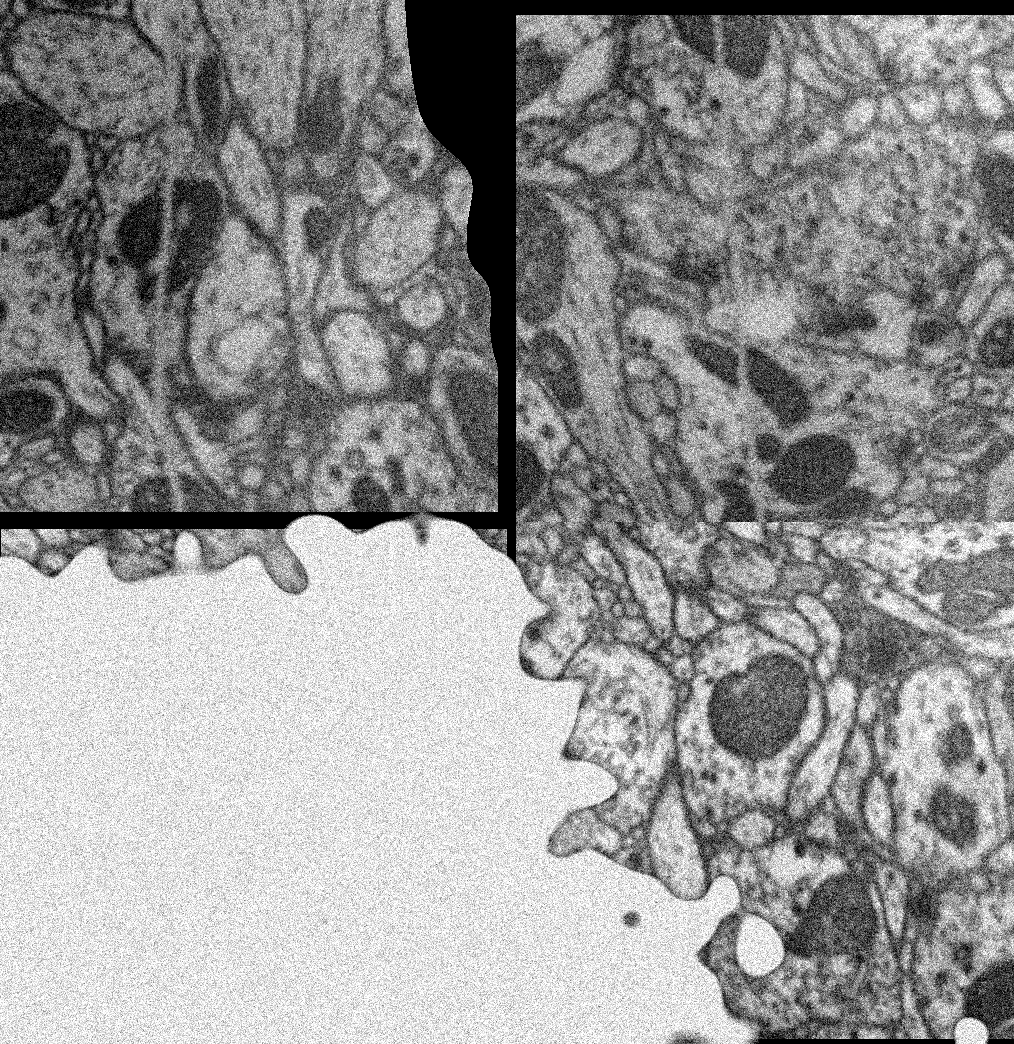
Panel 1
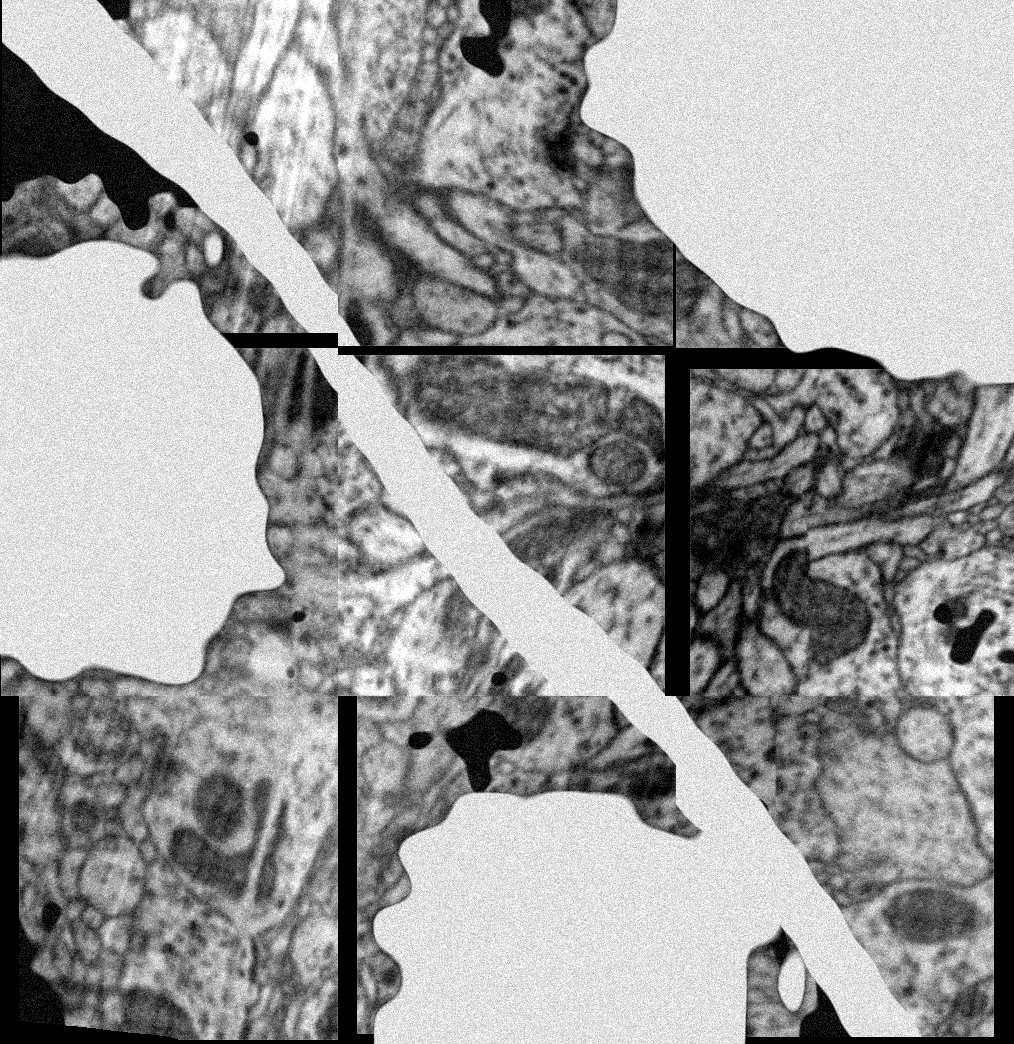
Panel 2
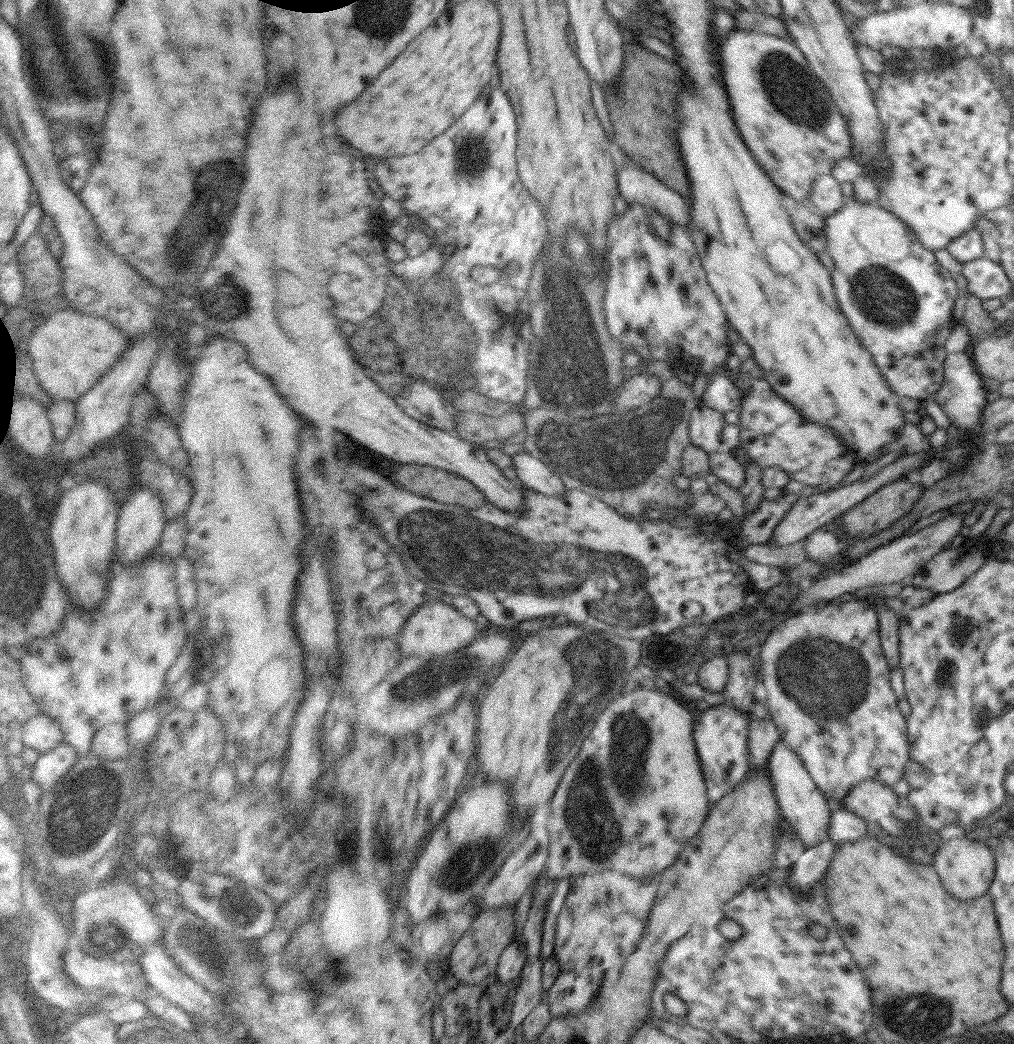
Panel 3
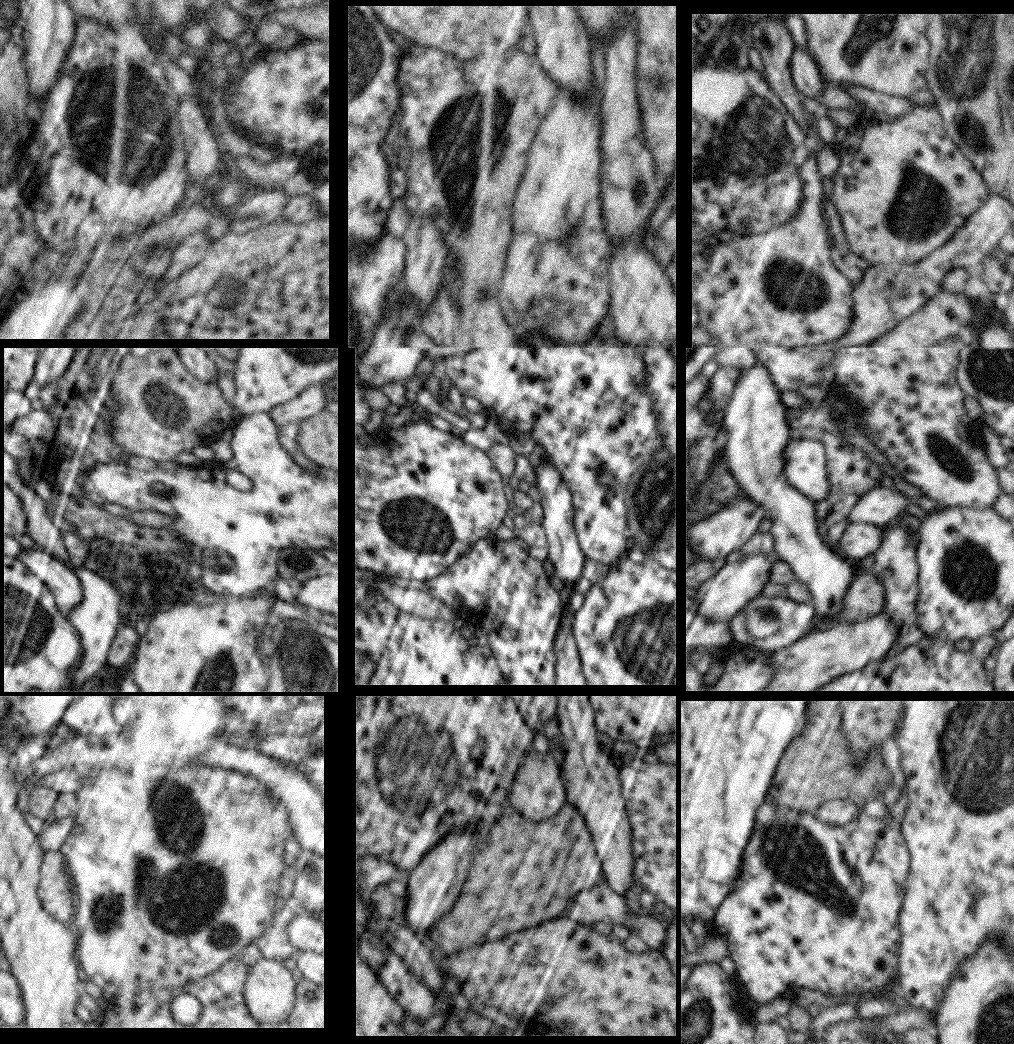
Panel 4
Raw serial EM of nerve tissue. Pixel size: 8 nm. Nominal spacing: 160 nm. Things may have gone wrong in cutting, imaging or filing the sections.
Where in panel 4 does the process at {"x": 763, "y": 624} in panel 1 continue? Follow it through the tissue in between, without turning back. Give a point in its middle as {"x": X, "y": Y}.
{"x": 66, "y": 587}

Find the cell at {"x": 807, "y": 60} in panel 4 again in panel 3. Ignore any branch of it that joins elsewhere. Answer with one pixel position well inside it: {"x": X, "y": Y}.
{"x": 721, "y": 737}

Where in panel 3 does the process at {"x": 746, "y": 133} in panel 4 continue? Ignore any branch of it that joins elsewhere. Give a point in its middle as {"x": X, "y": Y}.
{"x": 797, "y": 987}

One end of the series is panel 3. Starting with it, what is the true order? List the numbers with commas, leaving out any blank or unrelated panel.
3, 2, 1, 4

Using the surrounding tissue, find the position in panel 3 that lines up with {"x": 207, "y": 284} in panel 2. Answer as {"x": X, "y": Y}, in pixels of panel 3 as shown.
{"x": 193, "y": 485}

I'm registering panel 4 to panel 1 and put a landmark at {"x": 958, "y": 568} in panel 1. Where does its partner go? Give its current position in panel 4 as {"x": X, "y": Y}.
{"x": 202, "y": 517}

